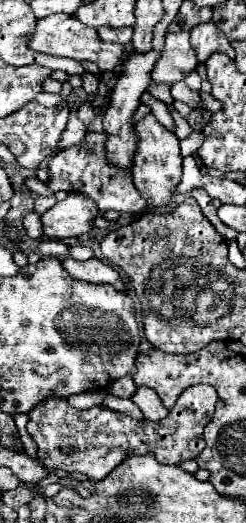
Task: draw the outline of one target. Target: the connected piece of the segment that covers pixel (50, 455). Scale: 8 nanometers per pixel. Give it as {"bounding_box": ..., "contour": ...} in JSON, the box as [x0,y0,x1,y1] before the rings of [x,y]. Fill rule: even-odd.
{"bounding_box":[27,384,215,482],"contour":[[[205,384],[187,388],[169,416],[161,422],[133,420],[123,412],[109,410],[105,406],[93,406],[89,410],[73,408],[67,398],[49,396],[47,400],[33,406],[27,416],[27,430],[39,446],[39,460],[49,470],[61,468],[65,472],[81,472],[91,478],[91,482],[103,480],[127,454],[153,452],[163,464],[179,464],[189,458],[197,458],[205,448],[203,428],[209,424],[215,412],[215,390]]]}

